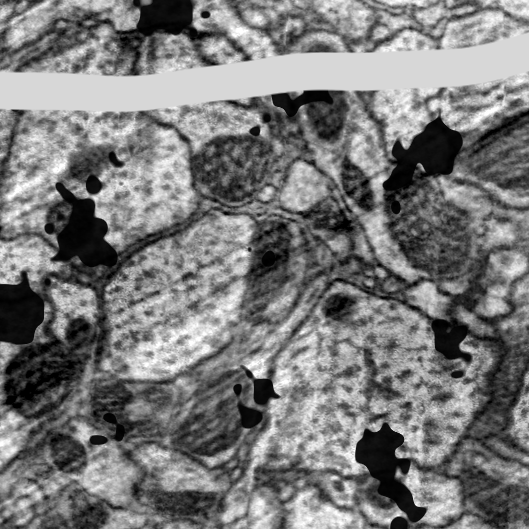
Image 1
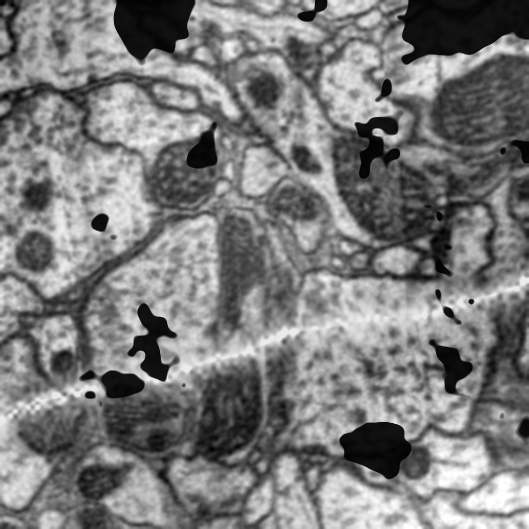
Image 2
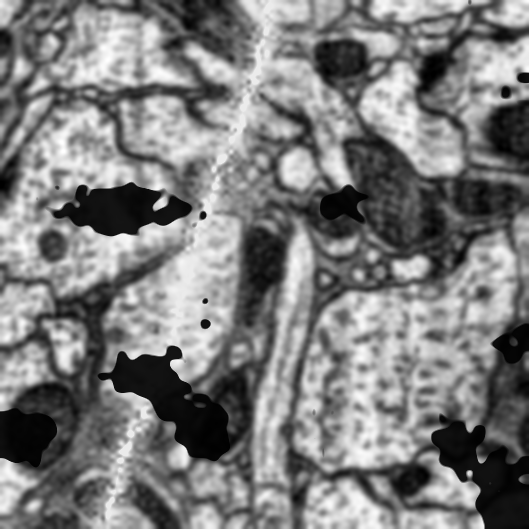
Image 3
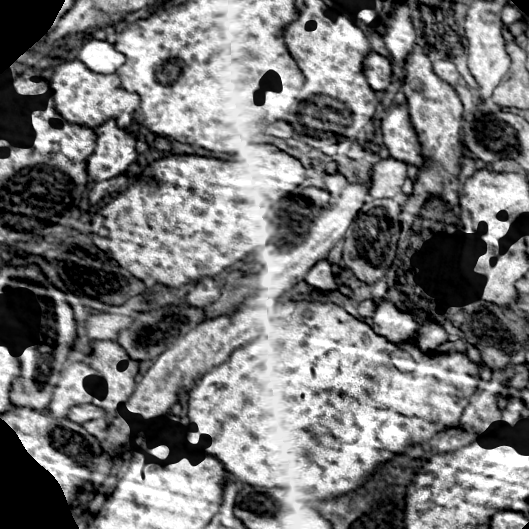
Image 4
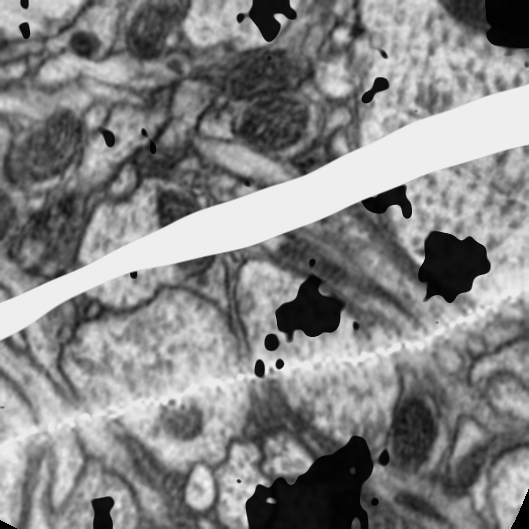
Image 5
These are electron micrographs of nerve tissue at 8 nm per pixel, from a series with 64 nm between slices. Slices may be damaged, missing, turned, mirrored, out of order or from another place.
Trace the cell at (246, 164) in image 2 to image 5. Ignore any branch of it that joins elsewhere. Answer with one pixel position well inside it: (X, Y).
(218, 124)

